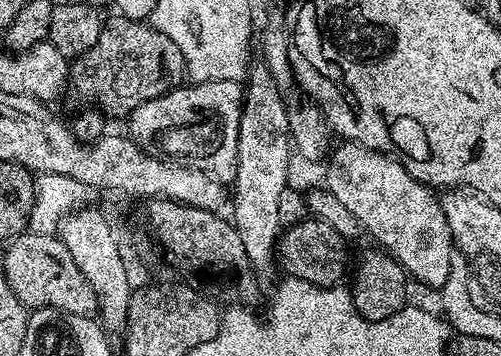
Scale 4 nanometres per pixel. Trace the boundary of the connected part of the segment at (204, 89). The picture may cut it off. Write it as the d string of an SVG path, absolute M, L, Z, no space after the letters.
M200 81L187 84L187 86L187 89L171 88L156 99L140 103L140 107L130 112L128 136L135 145L147 151L153 150L152 147L155 145L159 149L155 149L159 154L170 159L181 159L212 174L221 182L227 182L234 175L238 128L244 96L243 86L237 81Z

